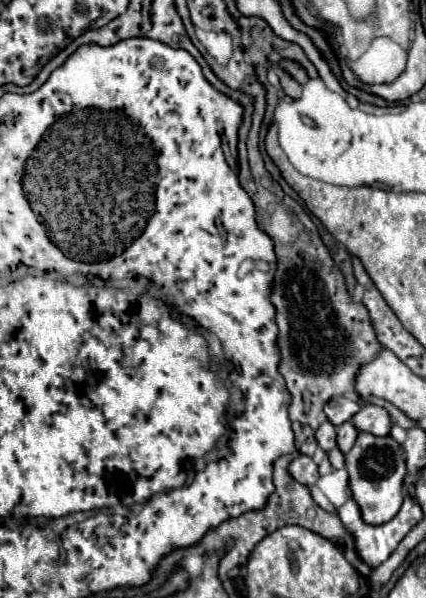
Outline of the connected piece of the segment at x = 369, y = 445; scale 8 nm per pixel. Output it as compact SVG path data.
M360 432L352 450L346 454L346 470L352 496L360 506L362 520L370 526L390 522L402 506L402 478L406 474L402 454L402 446L398 446L390 436L378 438L368 432Z

